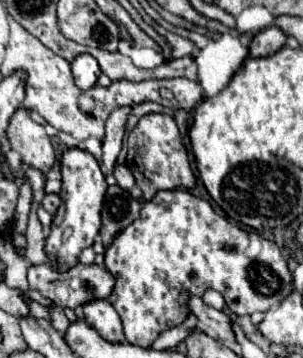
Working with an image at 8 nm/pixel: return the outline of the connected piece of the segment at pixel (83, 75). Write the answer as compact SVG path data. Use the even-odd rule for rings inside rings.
M80 54L72 62L72 74L74 74L76 86L82 88L82 90L88 90L98 82L98 76L102 74L102 70L100 70L100 66L98 66L94 56Z

